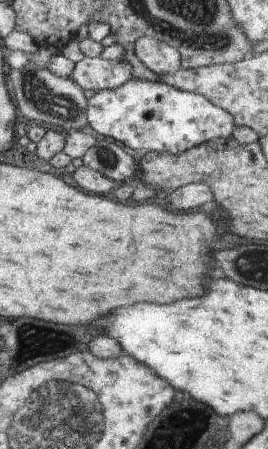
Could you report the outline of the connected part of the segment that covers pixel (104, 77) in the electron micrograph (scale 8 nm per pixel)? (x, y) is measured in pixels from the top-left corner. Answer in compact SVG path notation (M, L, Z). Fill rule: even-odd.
M84 57L74 64L69 76L82 89L112 89L132 78L129 63L123 60L106 60L100 57Z

